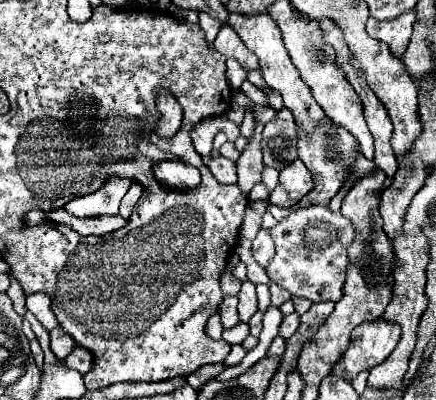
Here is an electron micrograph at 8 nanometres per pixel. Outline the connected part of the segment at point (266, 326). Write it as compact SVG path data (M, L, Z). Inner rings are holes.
M269 307L269 309L265 311L265 315L263 315L263 331L261 331L261 335L259 335L257 347L251 349L239 365L227 367L221 375L217 375L215 381L229 381L229 379L233 379L233 377L239 377L239 375L245 373L253 363L257 363L259 359L263 359L263 357L267 355L267 351L269 351L271 341L273 341L273 339L277 337L277 333L279 333L281 321L283 321L283 313L281 313L277 307Z

